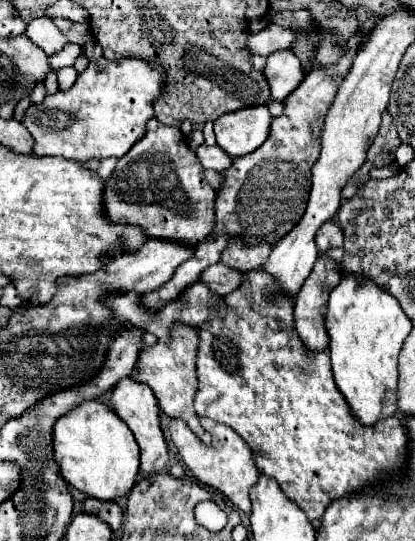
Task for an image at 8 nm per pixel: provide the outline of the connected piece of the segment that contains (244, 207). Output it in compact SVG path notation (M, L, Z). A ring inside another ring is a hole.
M351 35L345 45L345 53L339 57L337 63L315 65L299 83L299 87L283 101L285 111L281 117L273 119L267 141L257 151L243 157L235 157L233 165L223 171L219 201L215 203L215 217L219 213L215 231L197 245L195 255L181 263L165 285L145 295L147 307L163 307L169 299L177 297L183 287L197 281L203 269L221 261L221 255L231 239L239 239L247 247L275 245L299 223L307 207L307 197L311 189L311 167L319 157L321 131L325 125L327 109L335 99L341 79L345 79L345 75L349 73L359 45L361 37Z

